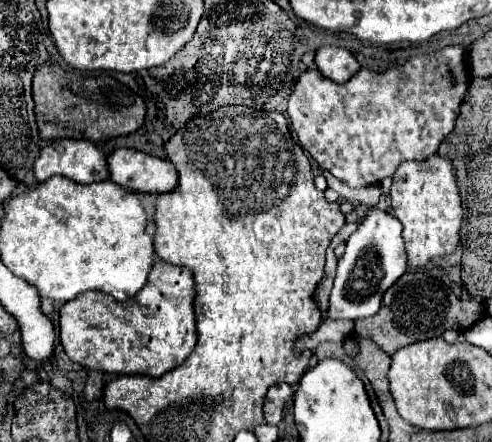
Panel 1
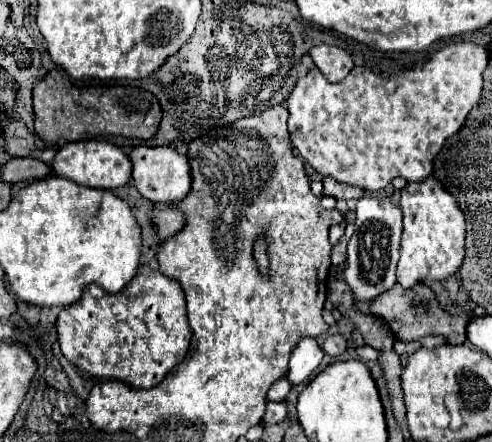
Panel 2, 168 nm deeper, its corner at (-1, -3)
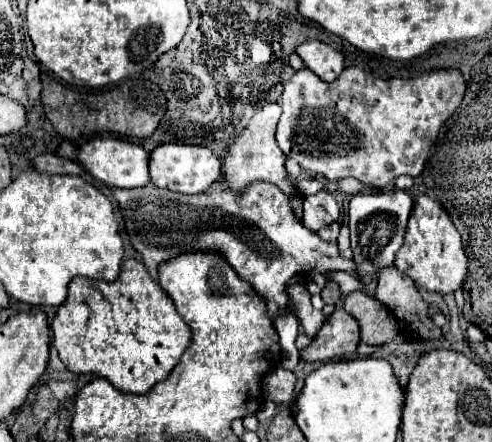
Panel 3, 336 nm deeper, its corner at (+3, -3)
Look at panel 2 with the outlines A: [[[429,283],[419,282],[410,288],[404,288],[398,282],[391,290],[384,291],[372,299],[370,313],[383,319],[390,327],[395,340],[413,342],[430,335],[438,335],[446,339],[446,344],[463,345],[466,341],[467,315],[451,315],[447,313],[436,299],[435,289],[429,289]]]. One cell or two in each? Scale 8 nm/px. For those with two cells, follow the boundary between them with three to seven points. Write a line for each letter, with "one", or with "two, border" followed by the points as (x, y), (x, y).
A: one

